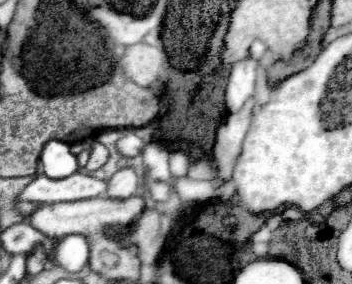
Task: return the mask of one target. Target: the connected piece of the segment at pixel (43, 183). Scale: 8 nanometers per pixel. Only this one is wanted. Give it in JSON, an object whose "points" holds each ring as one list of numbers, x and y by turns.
{"points":[[75,172,63,180,51,180,39,174,19,196,19,200,33,202,77,202,87,198,97,198,107,190,105,180,91,178,89,174]]}

